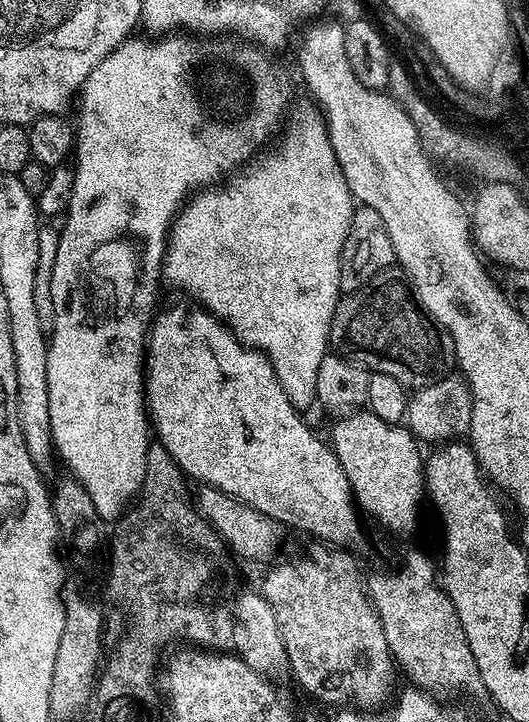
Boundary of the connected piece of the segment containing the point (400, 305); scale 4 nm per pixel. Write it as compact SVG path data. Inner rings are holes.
M389 270L380 273L366 286L341 295L336 304L332 329L328 335L330 348L333 353L345 356L353 364L368 369L369 373L381 372L390 374L390 378L398 378L409 390L428 388L442 377L453 371L456 358L456 347L452 345L450 334L440 327L419 304L410 291L410 285L403 275Z

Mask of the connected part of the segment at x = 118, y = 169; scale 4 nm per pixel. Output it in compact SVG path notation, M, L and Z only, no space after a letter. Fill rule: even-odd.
M140 34L133 35L114 54L102 58L98 66L86 78L78 93L80 113L74 116L74 190L68 210L61 225L58 250L55 252L54 269L51 270L51 302L54 316L50 326L54 328L48 338L47 394L50 395L50 422L53 449L69 467L69 473L86 487L98 514L114 514L120 504L135 497L144 484L146 454L150 443L150 417L144 394L144 357L146 341L157 311L156 287L162 284L164 257L168 250L168 231L172 222L193 194L221 183L229 174L235 173L245 163L248 144L255 140L268 140L276 132L292 88L283 70L271 60L269 53L259 44L252 43L235 34L164 34L159 38L143 40Z

